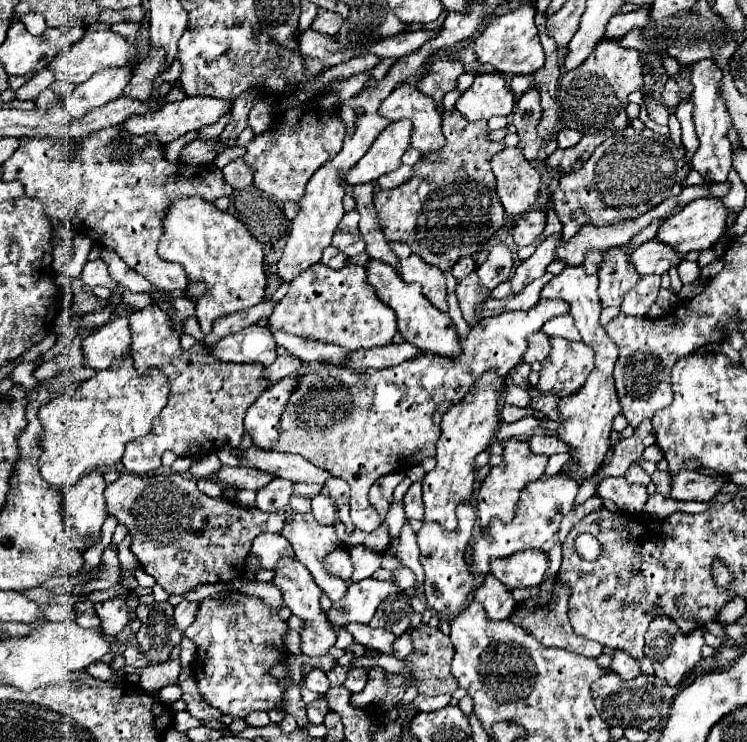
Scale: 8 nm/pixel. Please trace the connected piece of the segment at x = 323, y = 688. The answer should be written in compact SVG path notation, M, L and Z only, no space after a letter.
M314 668L314 670L310 670L310 674L306 674L304 686L306 686L308 690L312 690L312 692L322 692L322 694L326 694L328 688L330 688L330 682L328 682L328 678L326 678L326 674L324 674L322 670Z

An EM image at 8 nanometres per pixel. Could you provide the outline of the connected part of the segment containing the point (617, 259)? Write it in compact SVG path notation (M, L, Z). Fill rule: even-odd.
M612 248L604 252L604 260L600 264L600 300L602 306L620 306L626 292L630 292L636 286L636 280L640 280L640 274L632 264L628 262L626 254L620 248Z

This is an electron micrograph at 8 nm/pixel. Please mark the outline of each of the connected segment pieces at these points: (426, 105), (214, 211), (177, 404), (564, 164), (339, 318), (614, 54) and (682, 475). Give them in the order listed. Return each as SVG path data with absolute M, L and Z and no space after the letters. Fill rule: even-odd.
M402 84L380 104L378 114L388 120L412 120L412 146L422 154L436 154L444 148L442 112L436 100L424 96L416 86Z
M198 196L174 200L164 218L164 236L158 244L158 254L168 262L178 262L186 270L190 280L204 280L208 284L208 292L196 300L196 318L204 334L212 332L212 324L216 318L232 312L248 310L264 300L266 272L264 272L262 244L252 238L252 234L246 230L246 226L240 220L236 220L228 212L220 212L212 202L206 202Z
M156 304L130 314L130 330L134 368L142 374L148 374L152 368L160 370L168 378L170 394L168 404L152 422L152 430L126 446L122 458L124 468L130 474L142 476L160 468L164 450L172 450L176 456L206 456L214 450L236 448L242 436L242 414L270 386L270 382L262 378L264 366L258 362L220 362L210 356L200 342L190 350L182 350L168 316Z
M600 132L600 134L584 134L582 140L566 150L556 150L550 158L546 158L548 166L552 166L554 170L564 170L564 172L574 172L576 168L580 168L588 156L592 156L592 152L614 132Z
M348 262L340 270L314 264L312 268L300 272L300 276L292 280L288 294L274 308L268 324L270 328L292 336L340 344L350 352L356 348L388 346L398 332L396 314L376 296L374 288L368 284L366 268L354 262Z
M620 38L600 40L592 56L560 78L558 86L558 104L562 114L572 114L566 120L570 128L606 128L606 130L624 130L628 126L626 118L626 96L642 86L642 70L638 52L634 48L620 46Z
M684 470L672 476L672 492L674 500L712 500L724 486L730 484L728 476L704 476L696 470Z

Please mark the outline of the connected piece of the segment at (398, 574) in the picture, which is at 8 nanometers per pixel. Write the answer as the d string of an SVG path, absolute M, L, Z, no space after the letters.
M403 566L403 568L394 570L393 578L394 583L402 590L414 587L416 581L415 574L405 566Z

